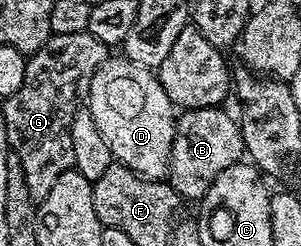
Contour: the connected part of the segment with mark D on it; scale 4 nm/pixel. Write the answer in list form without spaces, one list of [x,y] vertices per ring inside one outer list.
[[[109,57],[105,63],[101,63],[96,76],[92,78],[92,88],[86,96],[86,109],[94,117],[102,137],[106,137],[113,160],[148,179],[163,180],[169,174],[178,111],[170,97],[166,97],[166,89],[162,89],[159,74],[153,68],[143,67],[123,57]]]

